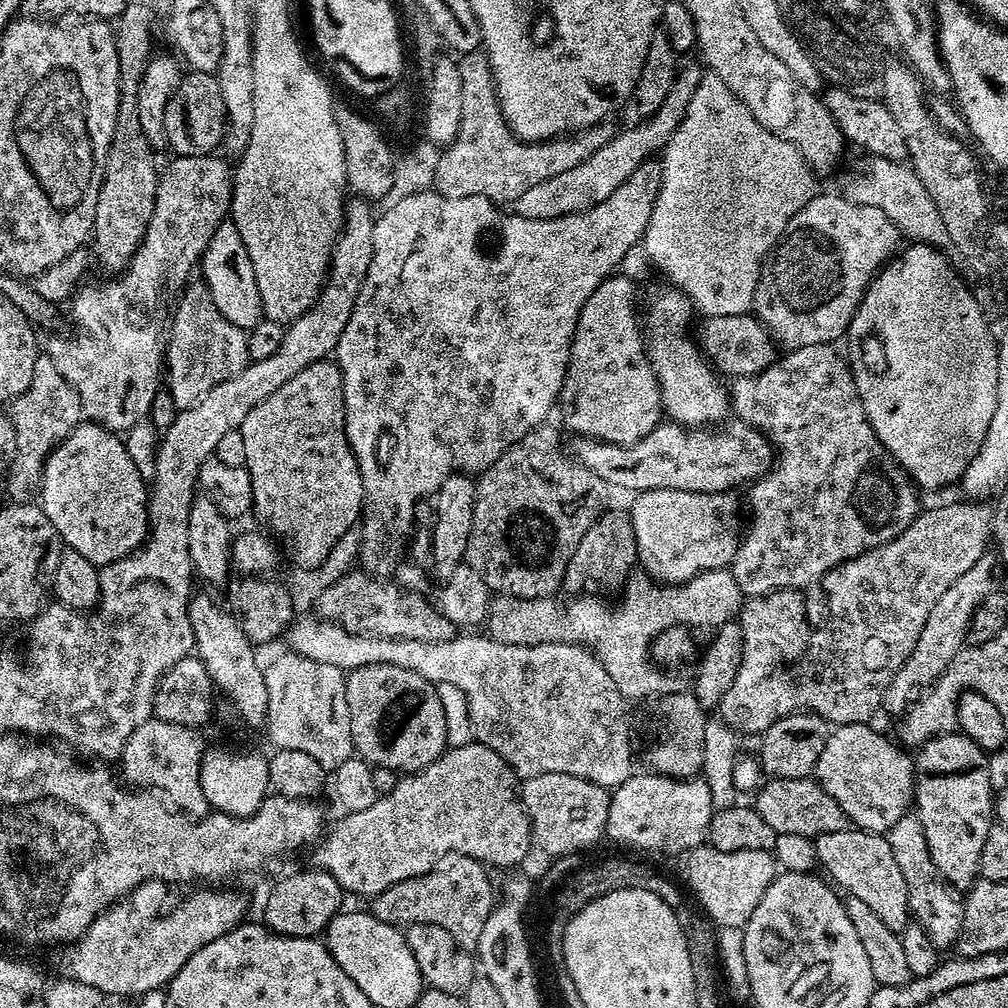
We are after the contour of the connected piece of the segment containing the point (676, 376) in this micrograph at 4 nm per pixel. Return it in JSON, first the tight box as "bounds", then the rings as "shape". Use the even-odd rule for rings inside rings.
{"bounds":[642,290,730,430],"shape":[[[667,290],[648,304],[648,317],[642,320],[646,333],[648,364],[660,388],[663,415],[673,425],[688,430],[703,429],[703,424],[716,424],[730,412],[730,392],[712,364],[705,359],[699,343],[688,333],[687,324],[694,317],[692,301],[679,290]]]}

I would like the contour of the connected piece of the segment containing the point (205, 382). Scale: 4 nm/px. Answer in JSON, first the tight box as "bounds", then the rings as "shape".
{"bounds":[166,278,248,407],"shape":[[[192,278],[179,293],[172,329],[166,332],[166,388],[180,407],[180,396],[204,397],[216,384],[226,382],[248,367],[248,332],[234,326],[208,296],[203,279]]]}

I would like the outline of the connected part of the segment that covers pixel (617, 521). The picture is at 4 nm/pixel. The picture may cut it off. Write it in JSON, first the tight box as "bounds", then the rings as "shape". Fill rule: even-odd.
{"bounds":[563,511,637,594],"shape":[[[624,511],[597,515],[586,534],[582,534],[582,542],[578,542],[574,558],[570,558],[570,566],[564,575],[563,591],[580,594],[584,592],[583,588],[623,589],[633,575],[632,567],[635,569],[637,564],[636,543],[629,513]]]}

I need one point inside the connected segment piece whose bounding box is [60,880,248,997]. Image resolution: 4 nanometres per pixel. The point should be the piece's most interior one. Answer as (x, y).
(132, 947)

